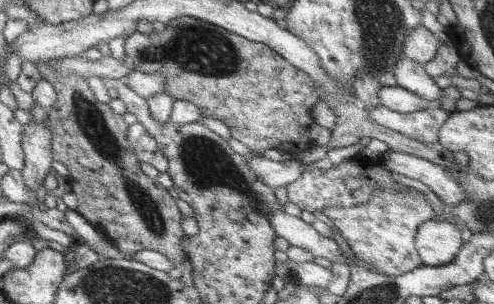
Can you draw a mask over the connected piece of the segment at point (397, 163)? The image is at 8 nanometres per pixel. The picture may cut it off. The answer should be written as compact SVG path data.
M384 152L380 156L384 166L388 168L390 174L412 178L422 182L424 186L430 188L430 192L444 204L444 206L458 206L460 202L468 200L466 192L460 186L458 174L450 174L428 160L410 156L410 154L400 154L400 152Z

